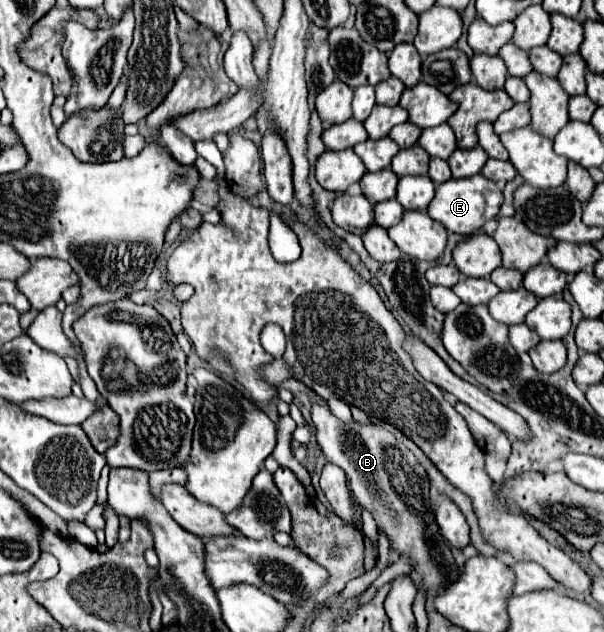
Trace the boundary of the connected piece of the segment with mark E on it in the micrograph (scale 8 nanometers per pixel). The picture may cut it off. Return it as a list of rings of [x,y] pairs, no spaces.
[[[478,173],[478,175],[466,177],[466,179],[448,179],[442,185],[438,185],[434,201],[428,205],[428,215],[434,221],[442,223],[452,233],[472,235],[476,231],[480,231],[488,220],[497,216],[496,214],[502,203],[502,191],[496,186],[494,181],[490,181],[490,179],[486,179],[486,177],[482,177]]]

